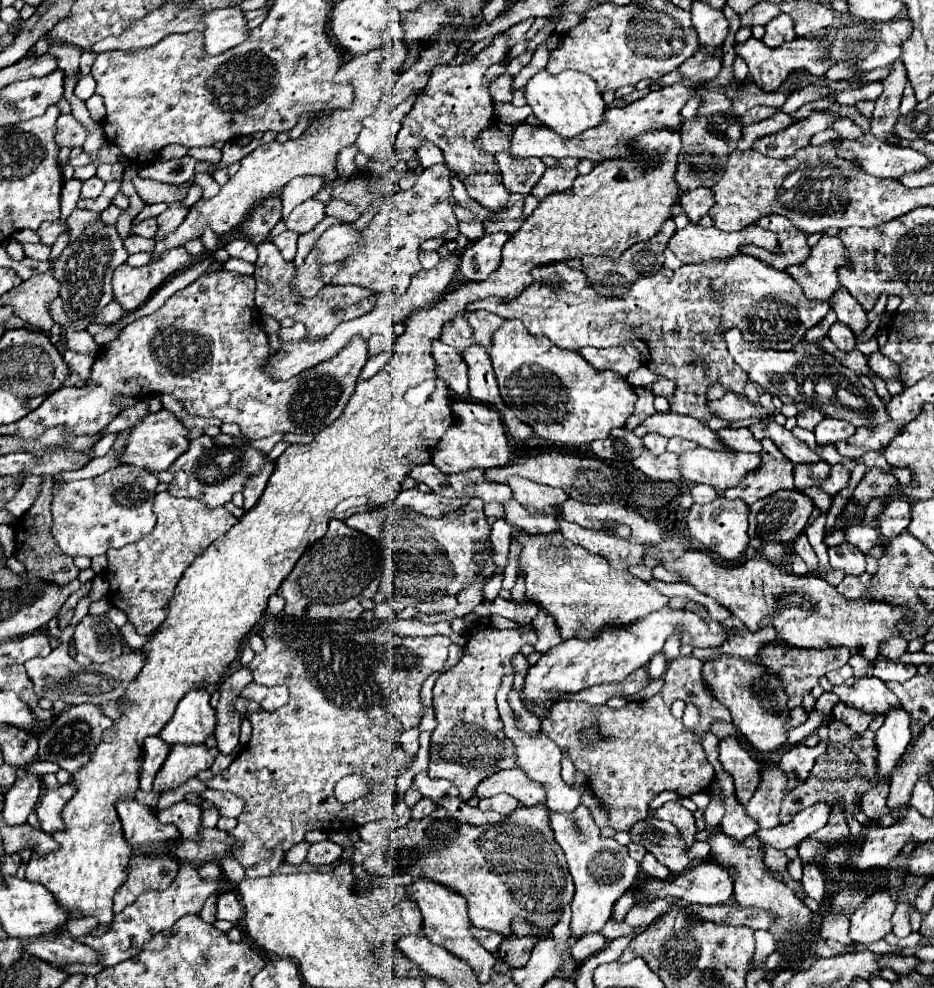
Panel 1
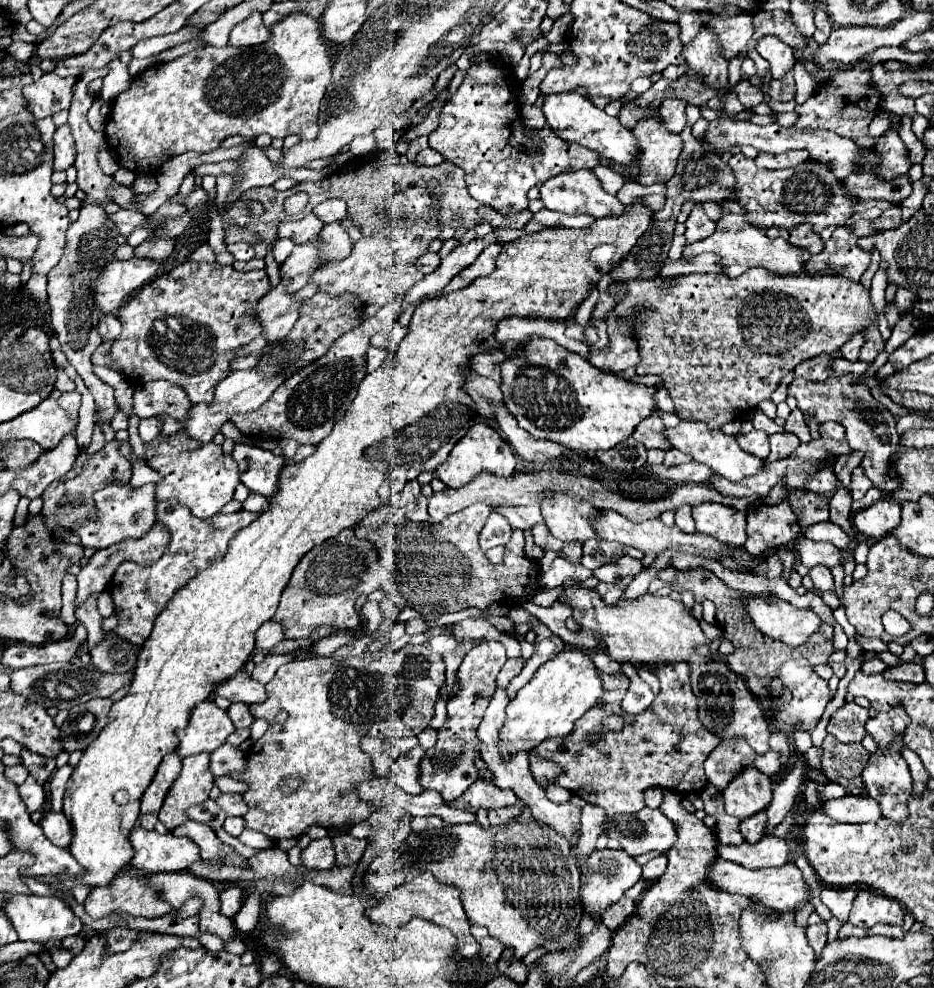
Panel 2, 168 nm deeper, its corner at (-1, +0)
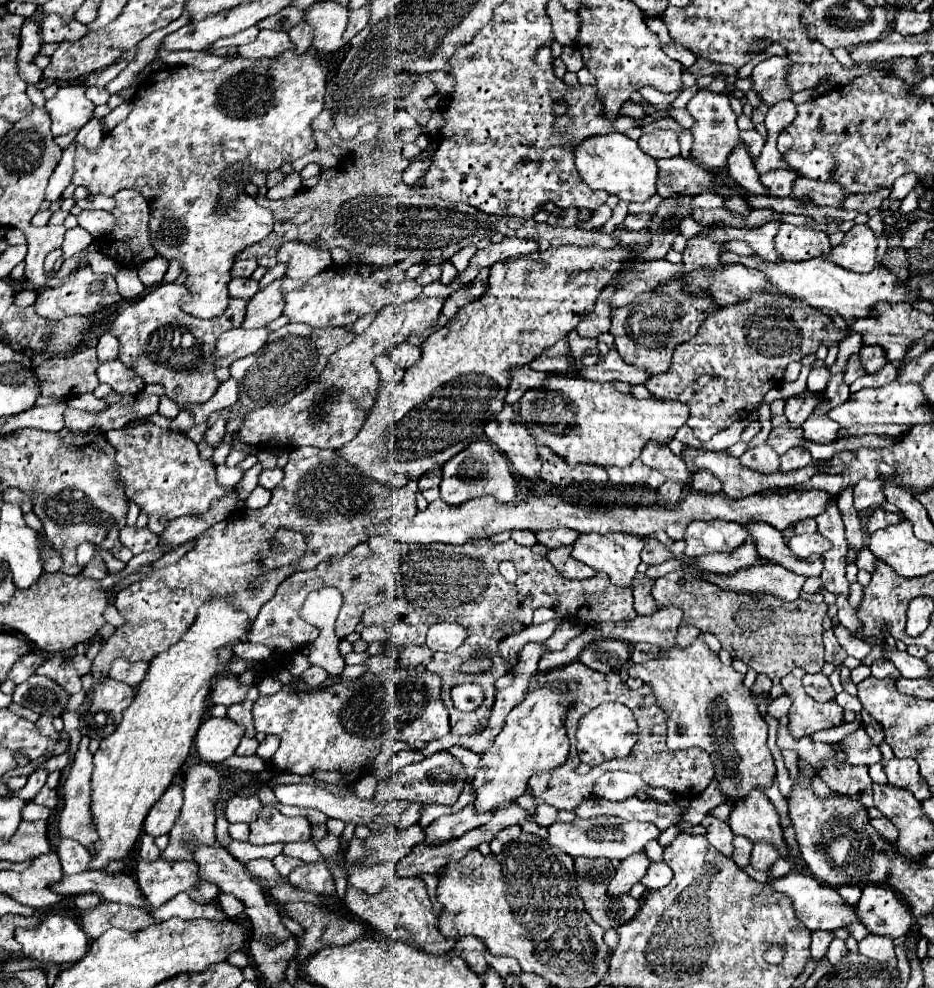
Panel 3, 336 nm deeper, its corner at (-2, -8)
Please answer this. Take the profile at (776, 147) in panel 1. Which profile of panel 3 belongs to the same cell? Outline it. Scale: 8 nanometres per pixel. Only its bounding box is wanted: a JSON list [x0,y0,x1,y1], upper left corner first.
[760,169,798,197]

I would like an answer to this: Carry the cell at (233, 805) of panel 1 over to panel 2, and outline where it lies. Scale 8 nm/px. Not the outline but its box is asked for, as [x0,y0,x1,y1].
[217,793,247,815]

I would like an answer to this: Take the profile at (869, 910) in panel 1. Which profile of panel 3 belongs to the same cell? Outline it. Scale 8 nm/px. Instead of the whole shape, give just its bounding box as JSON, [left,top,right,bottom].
[856,885,912,939]

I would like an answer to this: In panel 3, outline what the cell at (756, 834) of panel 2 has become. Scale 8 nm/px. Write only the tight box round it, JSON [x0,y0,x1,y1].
[732,837,752,869]

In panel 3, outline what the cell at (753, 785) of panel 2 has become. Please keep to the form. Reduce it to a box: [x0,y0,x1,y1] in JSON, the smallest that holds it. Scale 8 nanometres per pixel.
[728,789,790,859]

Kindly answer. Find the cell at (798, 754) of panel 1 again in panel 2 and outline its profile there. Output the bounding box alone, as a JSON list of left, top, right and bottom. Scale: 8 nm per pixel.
[765,759,805,835]

